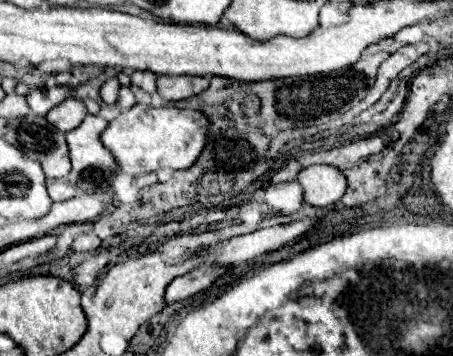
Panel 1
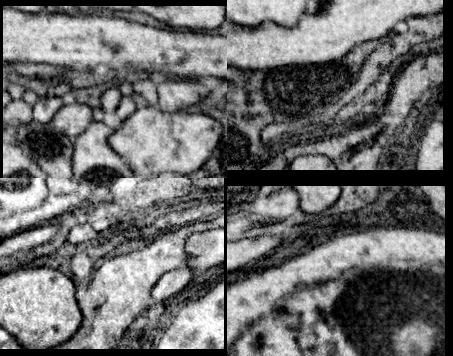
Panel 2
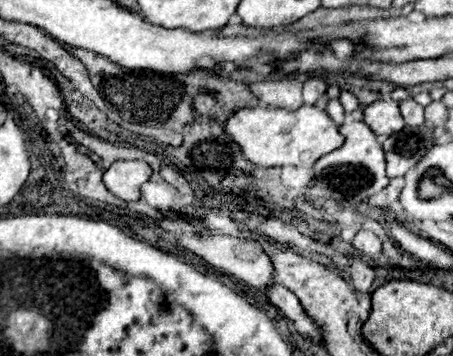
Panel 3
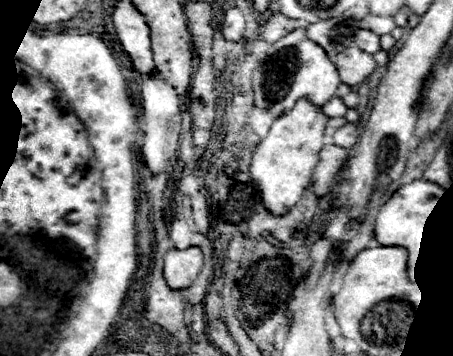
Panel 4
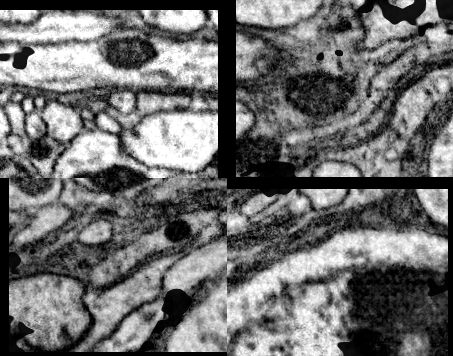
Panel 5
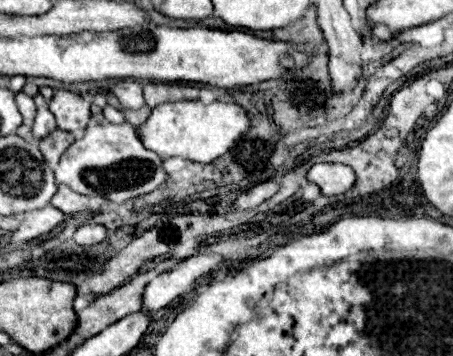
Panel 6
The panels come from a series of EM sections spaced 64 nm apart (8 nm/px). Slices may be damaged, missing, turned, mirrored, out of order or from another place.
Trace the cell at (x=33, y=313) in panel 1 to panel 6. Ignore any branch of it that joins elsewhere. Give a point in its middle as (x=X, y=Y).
(x=37, y=314)

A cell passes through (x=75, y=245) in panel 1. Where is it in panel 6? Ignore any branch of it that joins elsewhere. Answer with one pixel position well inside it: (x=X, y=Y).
(x=90, y=235)

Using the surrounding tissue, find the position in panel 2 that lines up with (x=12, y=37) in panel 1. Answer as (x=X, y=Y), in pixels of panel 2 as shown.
(x=15, y=42)

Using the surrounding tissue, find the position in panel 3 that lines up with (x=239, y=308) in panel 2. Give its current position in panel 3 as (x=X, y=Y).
(x=202, y=299)

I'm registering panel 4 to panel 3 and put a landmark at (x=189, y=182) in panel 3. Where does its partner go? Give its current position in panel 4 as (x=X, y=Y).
(x=206, y=209)

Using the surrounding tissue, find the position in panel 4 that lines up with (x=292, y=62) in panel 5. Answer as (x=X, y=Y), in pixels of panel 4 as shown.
(x=305, y=278)

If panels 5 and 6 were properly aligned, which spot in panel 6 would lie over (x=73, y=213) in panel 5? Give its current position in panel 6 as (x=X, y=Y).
(x=65, y=217)

